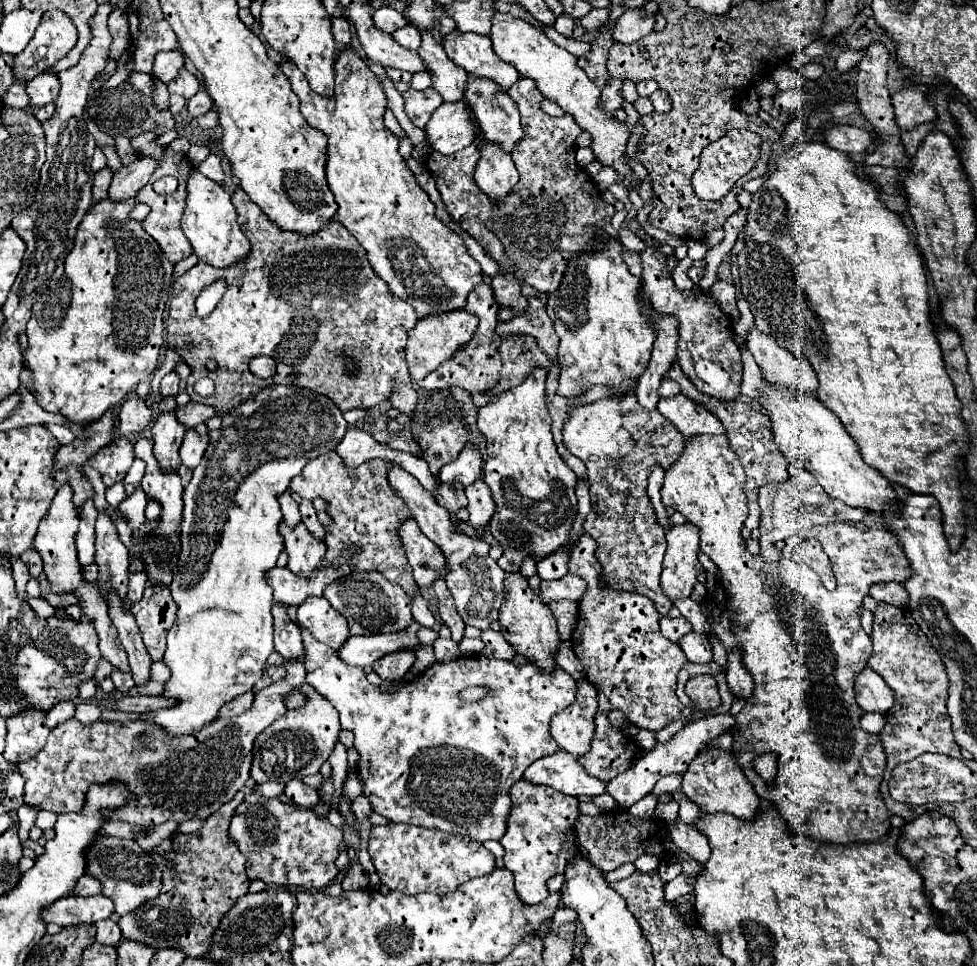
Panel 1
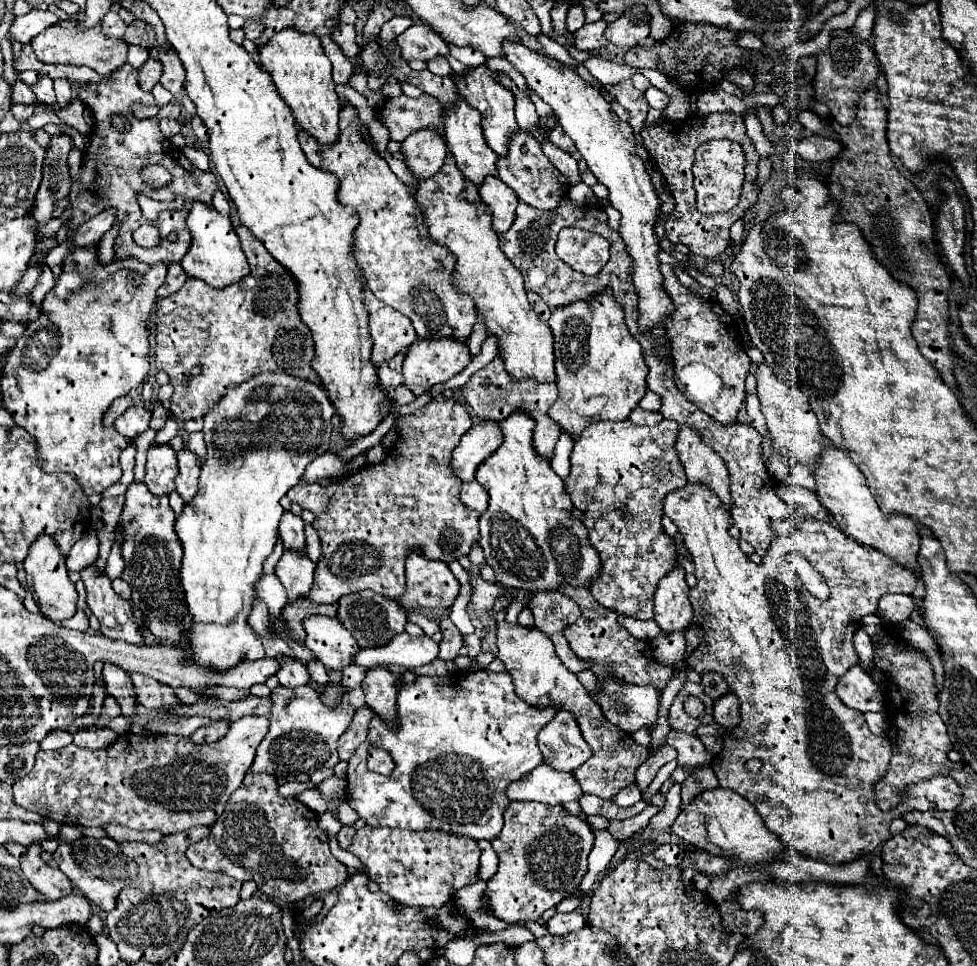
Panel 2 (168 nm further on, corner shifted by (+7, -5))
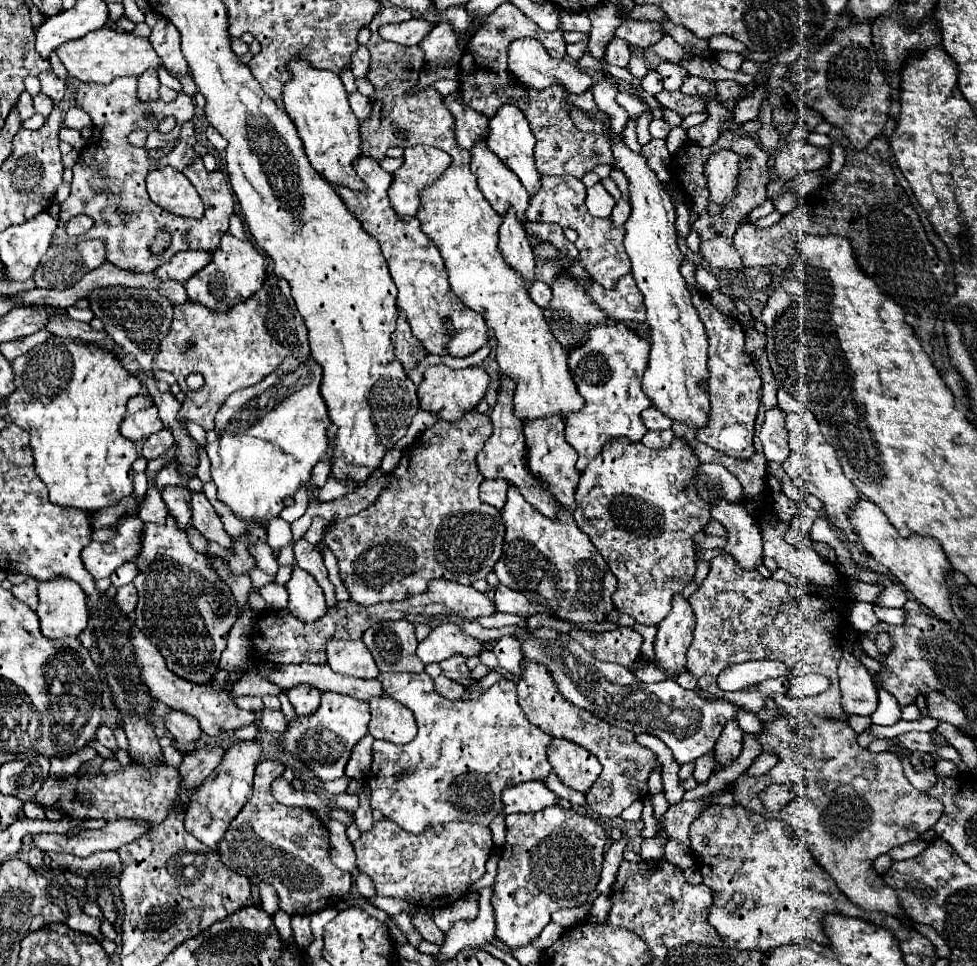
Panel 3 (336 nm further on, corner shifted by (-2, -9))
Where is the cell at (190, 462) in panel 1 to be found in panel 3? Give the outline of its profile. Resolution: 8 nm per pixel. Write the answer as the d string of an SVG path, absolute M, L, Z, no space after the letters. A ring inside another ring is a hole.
M191 493L191 509L193 509L193 525L211 541L221 547L229 547L231 539L223 529L221 519L215 515L213 505L205 497L205 493Z

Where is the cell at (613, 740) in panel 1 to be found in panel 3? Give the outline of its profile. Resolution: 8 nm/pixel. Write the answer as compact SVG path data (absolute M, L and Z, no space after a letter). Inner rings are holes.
M529 659L521 661L517 693L519 693L519 705L533 725L545 729L553 737L565 737L569 741L575 741L577 745L591 751L603 765L599 779L587 791L587 801L593 811L597 811L599 815L605 815L605 817L617 817L633 801L645 799L649 773L653 767L657 767L657 757L653 751L637 745L637 741L631 733L615 729L613 725L597 719L595 715L591 715L589 711L585 711L581 707L573 707L557 691L557 685L553 683L553 675L549 675L549 671L545 671L545 667L541 667L537 663L529 663Z

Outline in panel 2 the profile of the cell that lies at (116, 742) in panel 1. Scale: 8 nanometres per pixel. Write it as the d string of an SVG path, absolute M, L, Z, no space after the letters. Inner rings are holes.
M242 717L234 721L228 733L210 745L192 745L186 737L176 735L134 735L124 733L106 749L80 749L74 743L58 751L38 751L34 769L14 785L16 803L24 809L36 811L46 819L66 825L102 827L118 823L138 831L160 831L164 835L186 831L198 825L210 827L224 811L230 795L240 787L250 769L256 749L268 733L268 717Z

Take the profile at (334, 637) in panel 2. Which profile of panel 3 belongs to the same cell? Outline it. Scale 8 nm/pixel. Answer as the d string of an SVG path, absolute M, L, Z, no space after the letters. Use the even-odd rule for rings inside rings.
M329 639L327 643L327 665L341 675L375 679L379 669L373 661L373 655L363 641L349 639Z

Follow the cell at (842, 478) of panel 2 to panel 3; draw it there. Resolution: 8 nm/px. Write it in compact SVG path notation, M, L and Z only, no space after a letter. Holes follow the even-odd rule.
M865 497L857 499L855 507L849 509L847 519L849 519L855 535L861 539L865 551L869 551L869 555L875 561L885 565L915 595L915 599L919 603L923 603L925 607L935 611L941 619L955 623L955 615L953 615L951 603L949 603L951 593L945 585L945 571L951 569L951 563L947 561L947 555L945 555L941 543L937 543L937 539L921 537L921 535L901 537L897 533L897 529L889 523L887 515L883 511L879 511L879 507L871 499L865 499Z

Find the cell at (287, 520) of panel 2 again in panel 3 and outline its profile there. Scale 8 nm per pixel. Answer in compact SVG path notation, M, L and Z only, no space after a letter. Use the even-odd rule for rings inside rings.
M305 537L297 539L293 543L293 551L295 551L295 559L297 559L297 565L301 569L305 569L307 573L311 573L315 577L315 581L321 585L323 593L325 593L325 599L327 599L327 607L335 607L337 605L337 599L335 599L335 589L333 585L329 583L327 579L327 569L323 565L323 557L321 553L317 551L315 545L311 545Z

